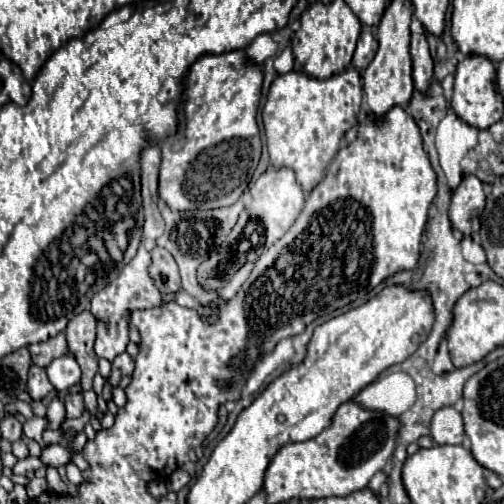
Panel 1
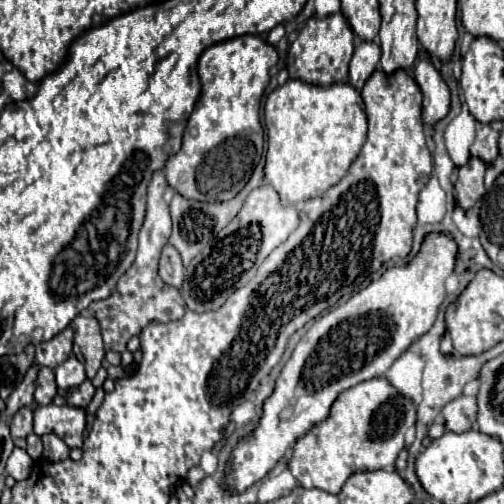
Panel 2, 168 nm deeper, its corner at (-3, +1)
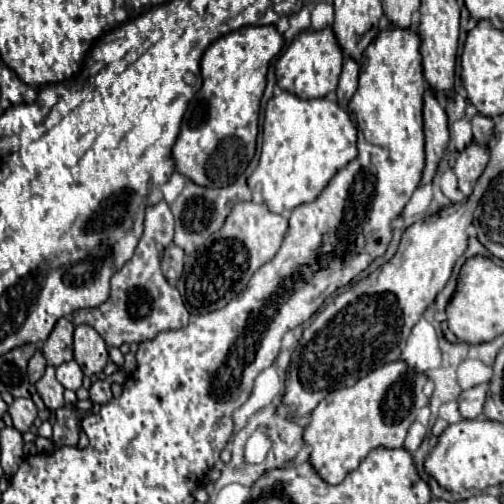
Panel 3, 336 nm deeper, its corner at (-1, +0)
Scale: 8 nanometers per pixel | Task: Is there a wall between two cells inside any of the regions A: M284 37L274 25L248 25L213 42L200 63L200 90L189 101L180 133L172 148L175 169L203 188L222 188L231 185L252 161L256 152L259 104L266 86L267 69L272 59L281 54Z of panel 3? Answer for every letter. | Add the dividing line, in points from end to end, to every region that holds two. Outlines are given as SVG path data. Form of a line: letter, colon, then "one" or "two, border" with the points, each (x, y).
A: one

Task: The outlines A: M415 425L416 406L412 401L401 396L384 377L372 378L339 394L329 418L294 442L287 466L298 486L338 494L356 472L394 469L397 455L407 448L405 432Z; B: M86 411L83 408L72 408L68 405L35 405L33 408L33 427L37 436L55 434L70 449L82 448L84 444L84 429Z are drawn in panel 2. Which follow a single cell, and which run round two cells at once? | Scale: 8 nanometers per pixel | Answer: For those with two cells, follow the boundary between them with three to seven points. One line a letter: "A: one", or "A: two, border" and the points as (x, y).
A: one
B: one

